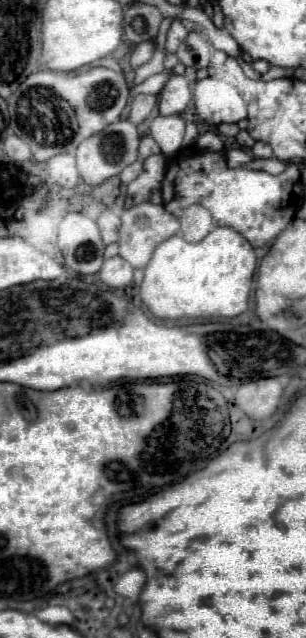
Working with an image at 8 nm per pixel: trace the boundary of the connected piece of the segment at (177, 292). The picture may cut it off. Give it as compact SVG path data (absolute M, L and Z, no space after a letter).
M213 216L211 226L211 232L201 242L187 242L177 232L153 252L149 264L145 266L139 296L155 318L235 318L247 310L251 280L257 264L255 250L233 228L215 226Z

